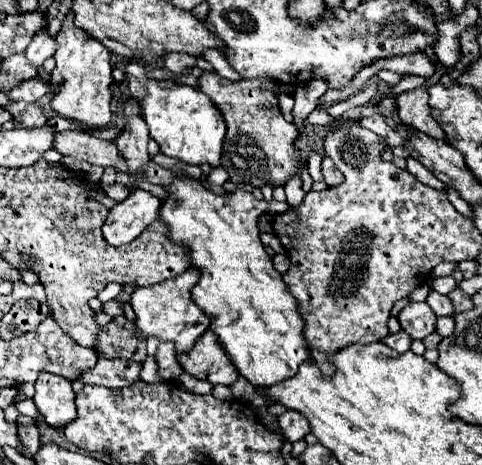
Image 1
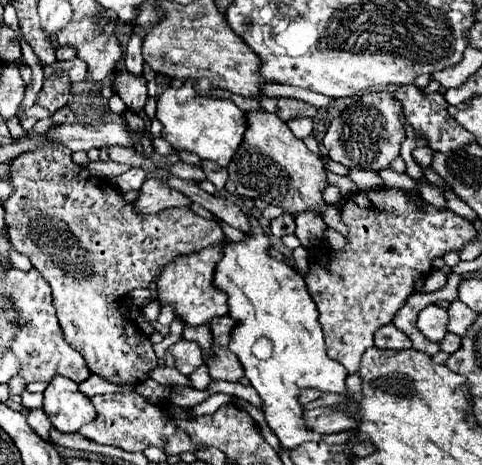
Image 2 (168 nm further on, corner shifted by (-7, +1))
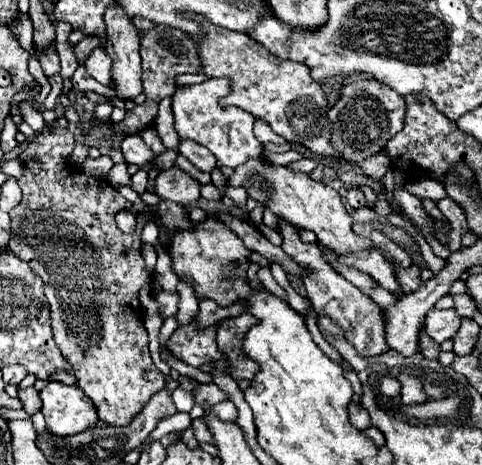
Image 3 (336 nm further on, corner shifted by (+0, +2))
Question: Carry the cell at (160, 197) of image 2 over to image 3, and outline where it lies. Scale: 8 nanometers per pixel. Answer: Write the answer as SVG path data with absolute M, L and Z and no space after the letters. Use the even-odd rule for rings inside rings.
M178 166L162 170L154 180L154 194L160 200L170 200L176 204L192 204L200 198L200 184L190 178Z

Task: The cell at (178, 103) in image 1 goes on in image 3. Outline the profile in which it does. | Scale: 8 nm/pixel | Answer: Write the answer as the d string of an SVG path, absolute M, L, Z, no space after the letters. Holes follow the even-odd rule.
M210 78L202 84L192 86L178 86L172 96L172 114L174 114L174 128L182 140L194 140L206 146L218 160L220 166L236 168L248 158L260 156L264 146L256 140L252 132L254 118L246 110L238 106L220 106L218 100L226 96L230 90L230 82L226 78Z

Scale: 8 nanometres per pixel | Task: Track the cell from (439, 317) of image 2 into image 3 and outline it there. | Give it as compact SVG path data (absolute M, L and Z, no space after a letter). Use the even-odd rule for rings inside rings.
M432 308L424 320L424 332L436 342L444 342L452 338L458 324L460 324L460 316L456 314L456 310Z

